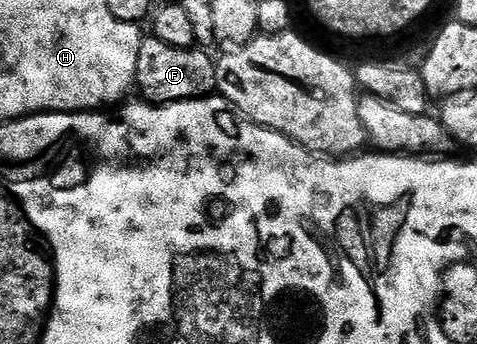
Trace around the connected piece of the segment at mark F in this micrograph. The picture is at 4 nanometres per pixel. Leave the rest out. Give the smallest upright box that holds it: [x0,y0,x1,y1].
[136,35,216,105]

